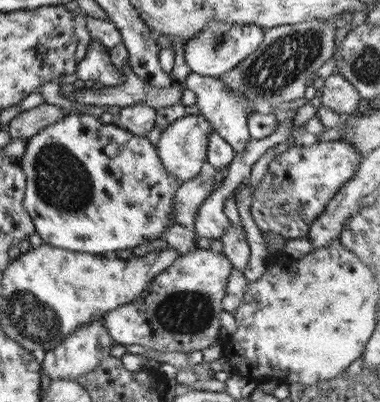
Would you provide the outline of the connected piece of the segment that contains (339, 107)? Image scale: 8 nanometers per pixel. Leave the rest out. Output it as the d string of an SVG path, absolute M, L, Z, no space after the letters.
M334 73L324 79L320 104L335 113L356 112L360 97L355 88L340 74Z

